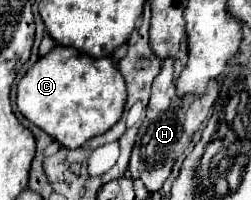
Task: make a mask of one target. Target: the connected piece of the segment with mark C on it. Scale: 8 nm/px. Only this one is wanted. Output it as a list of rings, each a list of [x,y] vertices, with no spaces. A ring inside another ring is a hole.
[[[59,44],[49,54],[41,56],[29,68],[29,72],[19,80],[19,86],[17,86],[17,108],[21,110],[21,114],[31,124],[39,126],[49,136],[53,136],[65,148],[79,148],[87,140],[107,132],[121,118],[125,100],[127,100],[127,84],[111,56],[109,58],[91,58],[89,54],[71,50],[71,48],[59,46]]]

